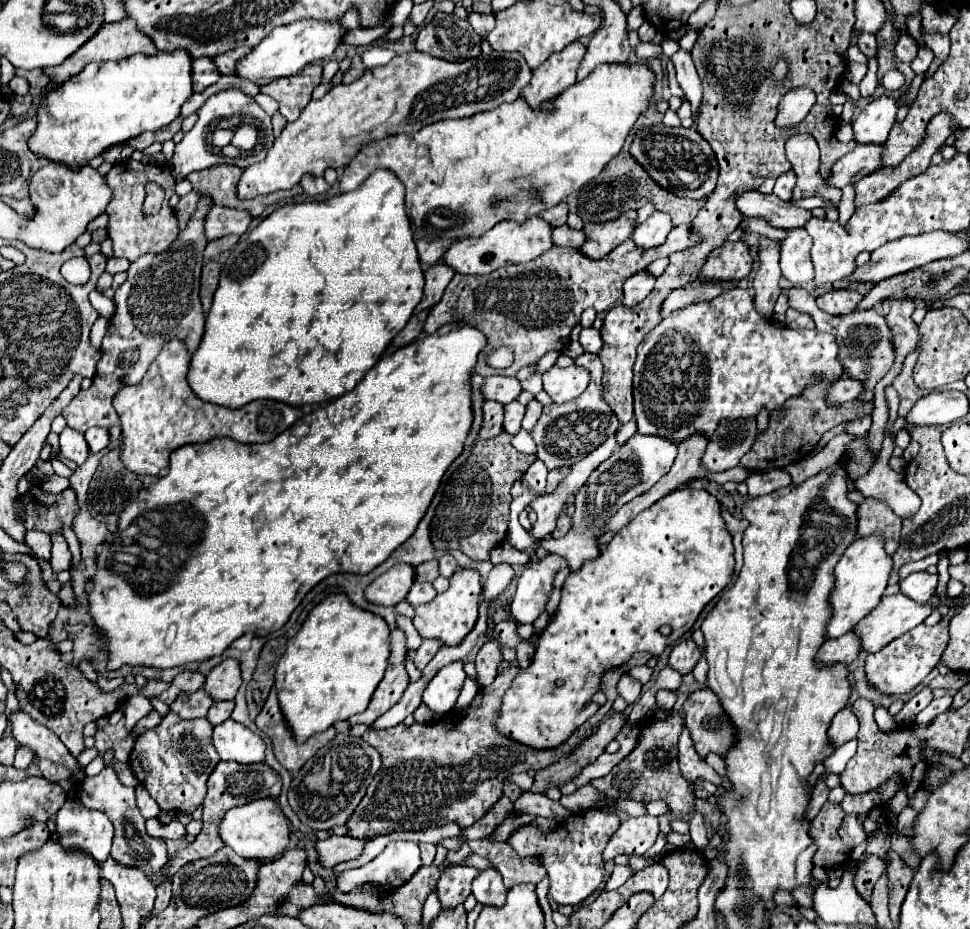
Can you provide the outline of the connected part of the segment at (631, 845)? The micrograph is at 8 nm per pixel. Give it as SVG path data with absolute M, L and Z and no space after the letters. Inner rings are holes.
M641 815L631 817L619 825L615 835L609 839L603 859L609 861L621 853L627 855L645 855L657 841L659 835L659 817Z

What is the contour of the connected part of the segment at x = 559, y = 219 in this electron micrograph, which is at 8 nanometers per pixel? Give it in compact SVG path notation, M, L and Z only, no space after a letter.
M561 201L559 205L543 211L543 219L547 219L547 223L557 227L557 225L563 225L567 221L567 213L569 213L569 207L565 201Z

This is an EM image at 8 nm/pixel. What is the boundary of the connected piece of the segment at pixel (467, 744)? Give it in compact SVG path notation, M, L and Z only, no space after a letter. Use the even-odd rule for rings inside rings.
M505 665L491 683L493 695L491 687L483 687L475 695L469 709L451 711L447 717L433 725L413 723L411 727L405 727L401 723L391 729L371 729L363 733L363 739L377 747L377 751L381 753L383 765L367 787L363 801L349 817L347 833L363 839L373 839L377 835L401 829L415 831L445 821L457 821L461 827L475 823L501 797L501 783L507 775L549 767L551 763L555 763L555 757L569 755L581 739L591 735L595 727L609 715L611 705L617 697L615 685L619 681L619 675L623 675L621 669L611 669L603 675L601 691L605 693L607 703L599 707L599 711L587 723L583 723L579 731L575 731L565 743L553 749L533 749L501 735L495 727L495 719L501 713L501 699L519 671L521 667L517 665Z

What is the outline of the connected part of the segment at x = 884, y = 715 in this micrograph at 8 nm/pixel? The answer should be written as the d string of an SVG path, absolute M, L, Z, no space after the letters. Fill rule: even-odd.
M879 705L879 707L875 709L875 721L877 721L877 725L879 725L883 731L893 731L893 727L897 727L897 723L893 721L889 709L883 707L883 705Z

